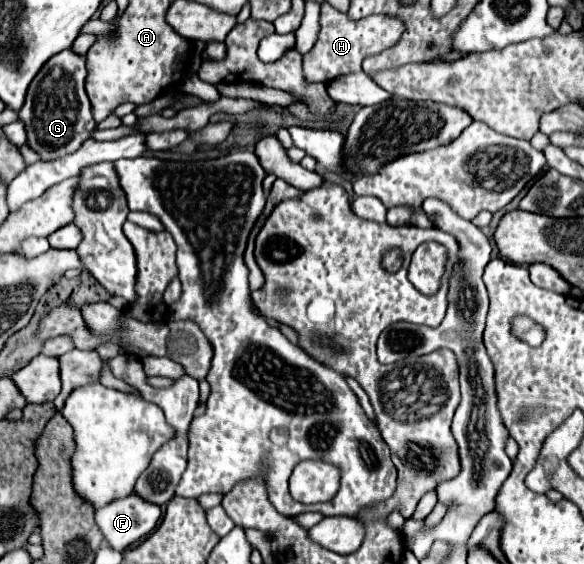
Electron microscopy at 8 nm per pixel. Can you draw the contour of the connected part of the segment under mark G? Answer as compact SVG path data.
M72 48L62 50L50 58L36 74L28 88L26 102L18 116L26 124L28 146L36 150L42 160L52 160L76 152L84 140L90 138L96 122L92 118L90 100L84 90L86 82L86 56L76 54Z

